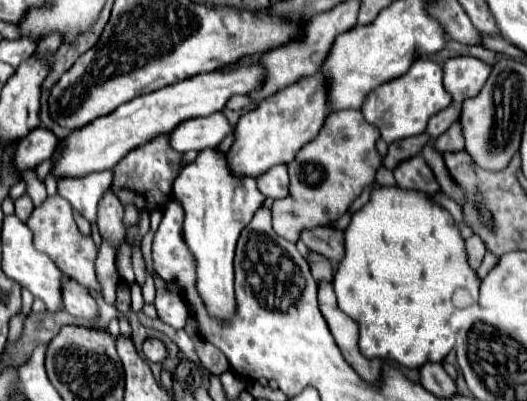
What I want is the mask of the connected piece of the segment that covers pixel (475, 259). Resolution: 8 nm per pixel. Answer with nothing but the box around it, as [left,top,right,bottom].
[464,235,486,269]

